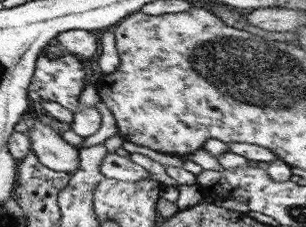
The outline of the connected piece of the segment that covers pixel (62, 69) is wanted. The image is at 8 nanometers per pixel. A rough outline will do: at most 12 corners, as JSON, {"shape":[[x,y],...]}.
{"shape":[[43,51],[28,97],[76,112],[88,81],[79,57]]}

